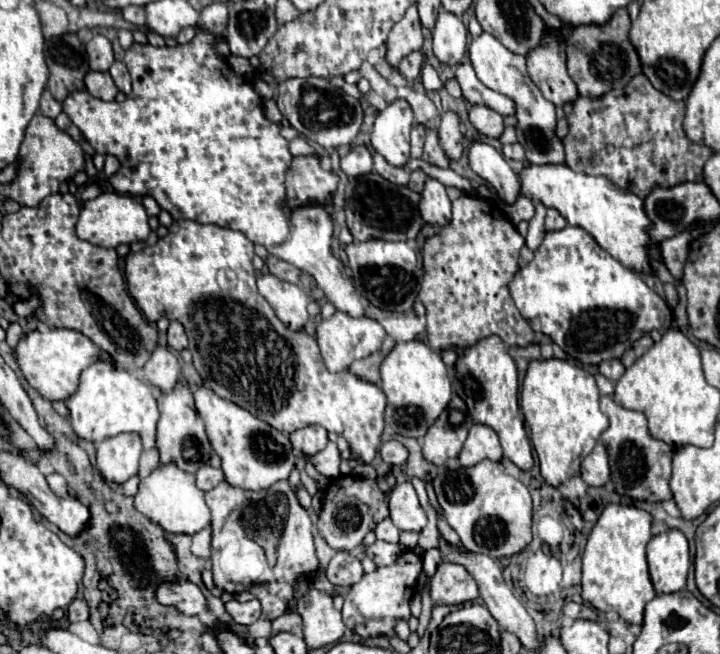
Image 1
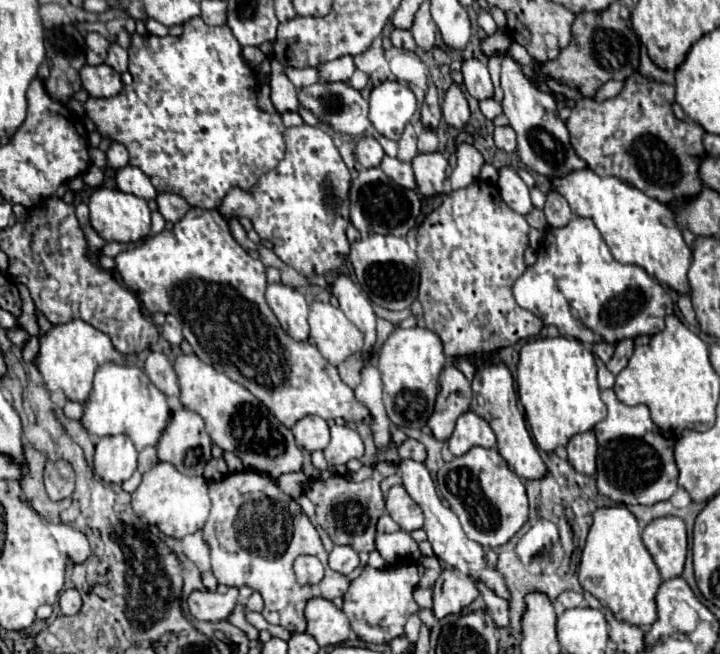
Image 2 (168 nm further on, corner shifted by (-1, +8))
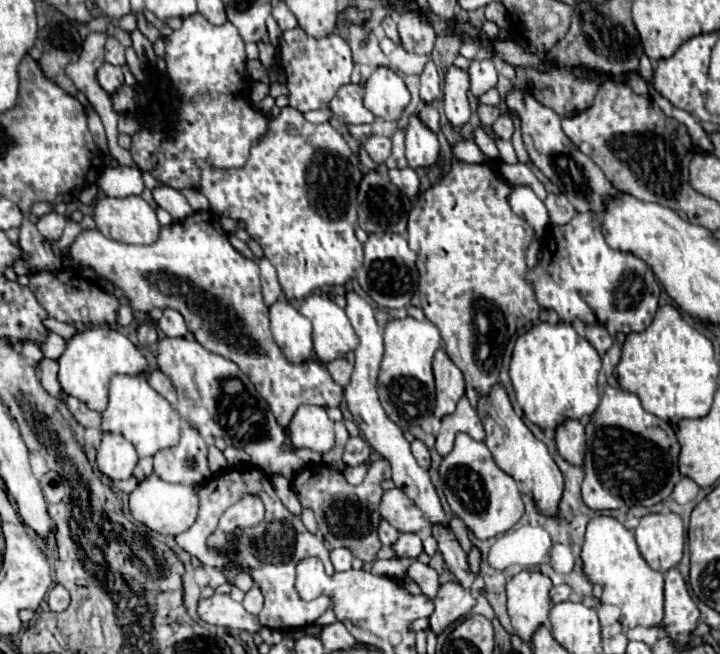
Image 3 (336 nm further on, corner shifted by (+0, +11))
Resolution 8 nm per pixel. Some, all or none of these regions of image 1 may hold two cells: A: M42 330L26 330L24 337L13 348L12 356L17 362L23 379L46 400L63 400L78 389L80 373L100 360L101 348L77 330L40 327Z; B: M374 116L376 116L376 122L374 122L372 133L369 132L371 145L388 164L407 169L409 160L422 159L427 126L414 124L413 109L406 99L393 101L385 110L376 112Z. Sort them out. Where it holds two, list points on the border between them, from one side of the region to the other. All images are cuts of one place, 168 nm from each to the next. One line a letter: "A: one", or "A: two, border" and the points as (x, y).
A: one
B: two, border (414, 124), (410, 131), (409, 140), (411, 158)

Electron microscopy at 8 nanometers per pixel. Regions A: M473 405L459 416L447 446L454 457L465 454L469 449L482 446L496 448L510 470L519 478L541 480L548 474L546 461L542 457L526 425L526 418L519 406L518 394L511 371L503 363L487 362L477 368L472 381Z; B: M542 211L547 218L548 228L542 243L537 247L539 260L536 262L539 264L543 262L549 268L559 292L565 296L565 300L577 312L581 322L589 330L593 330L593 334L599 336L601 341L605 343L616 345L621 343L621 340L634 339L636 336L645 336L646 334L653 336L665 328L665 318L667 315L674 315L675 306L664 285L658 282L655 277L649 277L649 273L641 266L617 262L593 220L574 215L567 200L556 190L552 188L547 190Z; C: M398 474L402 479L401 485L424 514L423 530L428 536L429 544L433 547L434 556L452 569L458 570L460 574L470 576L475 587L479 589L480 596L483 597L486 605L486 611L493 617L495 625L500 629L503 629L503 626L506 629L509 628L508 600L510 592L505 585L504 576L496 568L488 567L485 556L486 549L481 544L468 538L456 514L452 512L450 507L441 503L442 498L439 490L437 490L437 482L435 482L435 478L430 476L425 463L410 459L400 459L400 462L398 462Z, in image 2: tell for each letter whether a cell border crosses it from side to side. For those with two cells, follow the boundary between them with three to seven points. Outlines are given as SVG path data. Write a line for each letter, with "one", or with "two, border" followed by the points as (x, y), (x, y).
A: two, border (471, 408), (492, 430), (495, 436), (496, 447)
B: two, border (574, 215), (567, 223), (560, 227), (548, 227)
C: two, border (473, 579), (481, 580), (507, 601)

